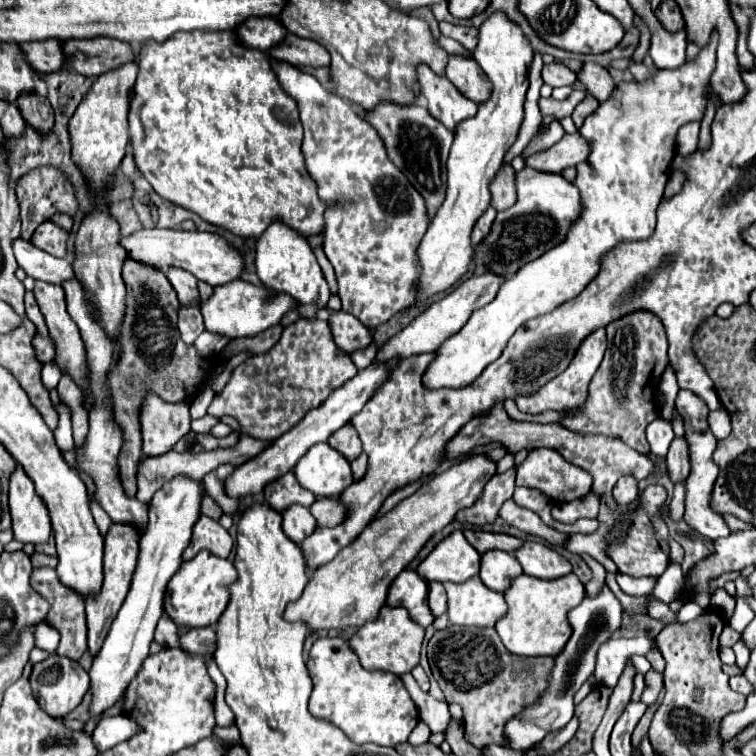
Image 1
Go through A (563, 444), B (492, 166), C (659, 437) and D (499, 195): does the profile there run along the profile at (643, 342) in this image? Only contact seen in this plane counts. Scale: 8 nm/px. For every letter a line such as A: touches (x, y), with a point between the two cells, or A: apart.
A: touches (604, 434)
B: apart
C: touches (645, 433)
D: apart

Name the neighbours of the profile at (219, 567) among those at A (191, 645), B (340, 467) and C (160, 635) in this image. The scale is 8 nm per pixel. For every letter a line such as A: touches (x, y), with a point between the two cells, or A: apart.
A: touches (198, 627)
B: apart
C: touches (173, 621)

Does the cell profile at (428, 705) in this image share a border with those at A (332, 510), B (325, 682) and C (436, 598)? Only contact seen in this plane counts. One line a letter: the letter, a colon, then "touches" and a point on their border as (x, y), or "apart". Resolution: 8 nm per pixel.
A: apart
B: touches (411, 697)
C: apart

